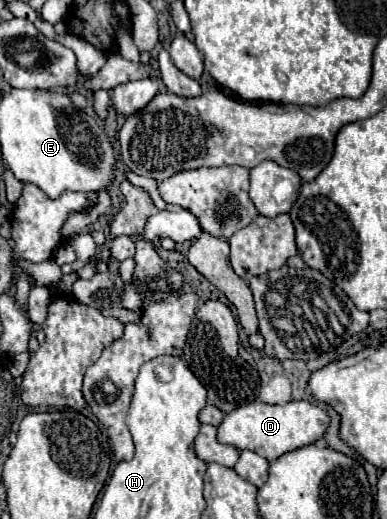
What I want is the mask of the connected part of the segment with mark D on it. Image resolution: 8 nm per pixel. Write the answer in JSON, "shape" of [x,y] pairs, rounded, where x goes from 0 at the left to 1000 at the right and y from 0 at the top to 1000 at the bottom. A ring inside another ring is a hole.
{"shape":[[[656,773],[594,792],[579,811],[563,819],[563,850],[599,857],[620,869],[656,869],[693,888],[718,884],[724,877],[775,865],[786,857],[817,854],[837,842],[853,823],[853,800],[842,788],[796,776],[796,773],[744,773],[739,780],[693,780],[677,773]]]}

